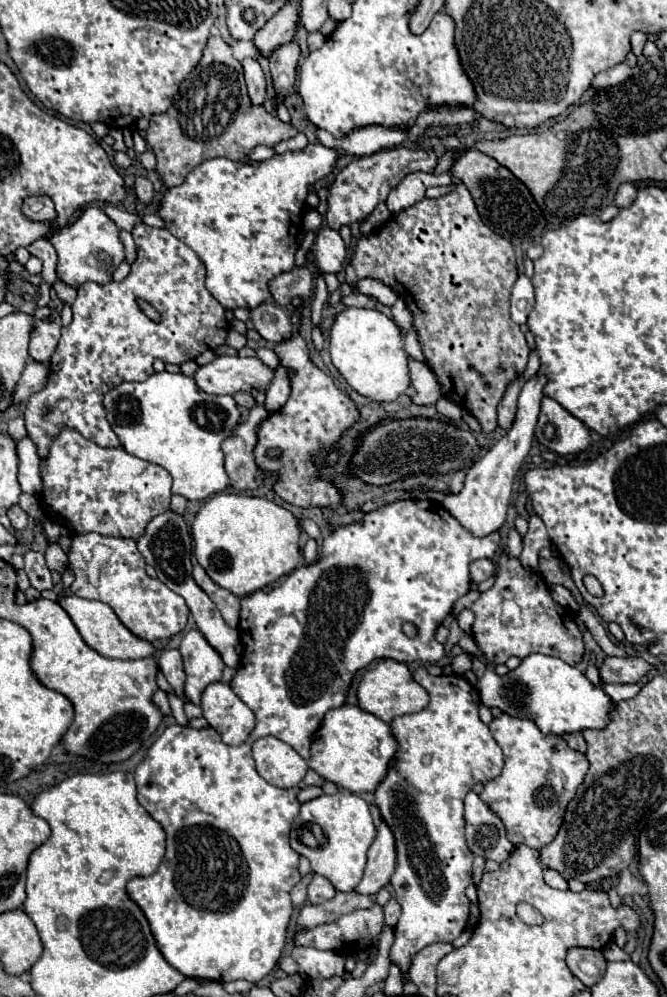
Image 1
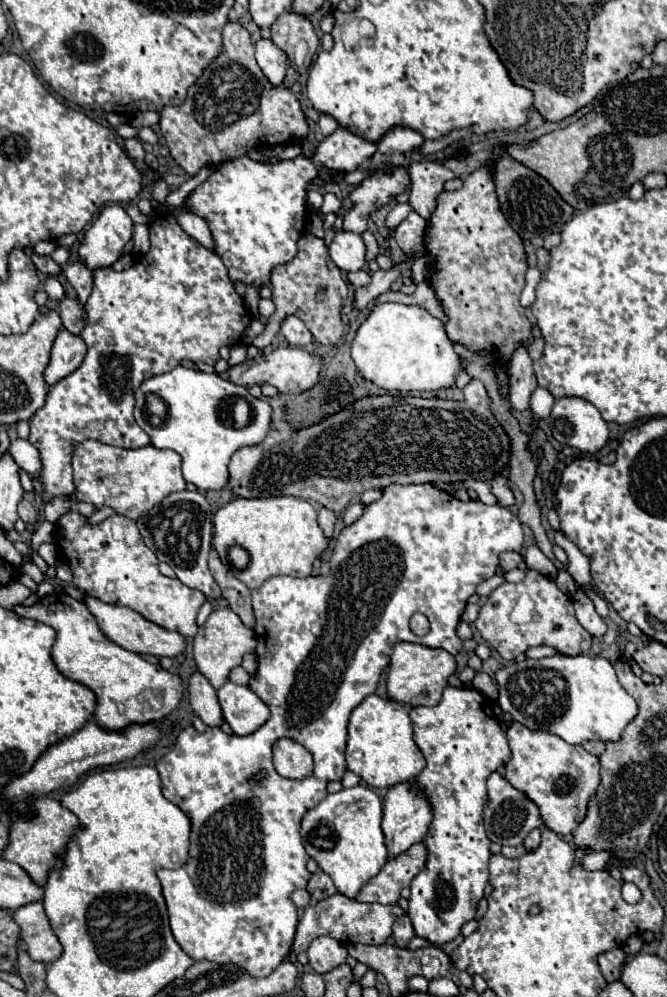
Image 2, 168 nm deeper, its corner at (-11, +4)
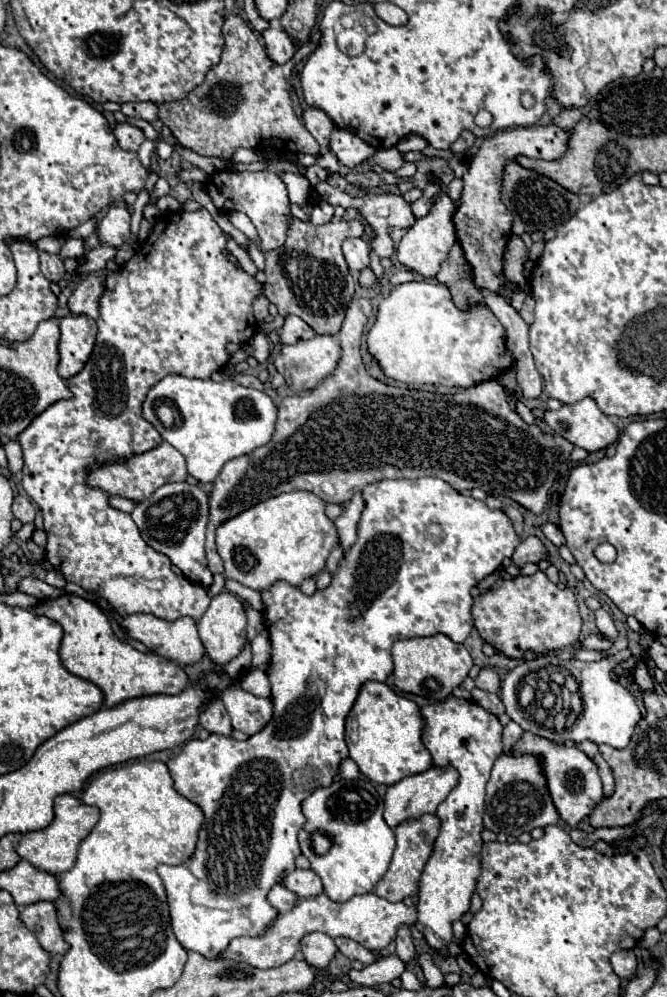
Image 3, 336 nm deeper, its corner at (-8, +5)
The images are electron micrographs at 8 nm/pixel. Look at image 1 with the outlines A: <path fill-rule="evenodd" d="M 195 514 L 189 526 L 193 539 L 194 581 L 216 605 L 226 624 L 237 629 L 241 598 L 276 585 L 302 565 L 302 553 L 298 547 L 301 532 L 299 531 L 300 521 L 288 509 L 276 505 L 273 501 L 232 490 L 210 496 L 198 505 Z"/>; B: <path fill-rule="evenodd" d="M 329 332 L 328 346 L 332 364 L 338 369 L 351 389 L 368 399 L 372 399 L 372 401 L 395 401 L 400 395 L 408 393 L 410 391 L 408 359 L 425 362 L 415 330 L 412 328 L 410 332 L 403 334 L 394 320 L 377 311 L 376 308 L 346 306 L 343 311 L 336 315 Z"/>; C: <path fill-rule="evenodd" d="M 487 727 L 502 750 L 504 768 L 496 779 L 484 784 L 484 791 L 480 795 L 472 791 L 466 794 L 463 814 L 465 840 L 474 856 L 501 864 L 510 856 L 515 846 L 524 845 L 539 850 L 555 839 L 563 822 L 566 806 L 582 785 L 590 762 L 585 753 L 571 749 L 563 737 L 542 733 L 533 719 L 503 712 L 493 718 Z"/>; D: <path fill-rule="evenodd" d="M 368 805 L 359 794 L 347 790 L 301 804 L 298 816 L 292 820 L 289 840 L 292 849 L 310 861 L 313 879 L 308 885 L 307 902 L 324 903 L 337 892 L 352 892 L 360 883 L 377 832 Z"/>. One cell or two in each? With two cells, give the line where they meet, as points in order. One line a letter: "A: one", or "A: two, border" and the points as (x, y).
A: two, border (194, 562), (196, 561), (205, 573), (219, 586), (226, 588), (240, 598)
B: one
C: two, border (479, 795), (481, 801), (500, 820), (507, 839), (514, 846)
D: two, border (313, 874), (316, 873), (324, 876), (337, 891)

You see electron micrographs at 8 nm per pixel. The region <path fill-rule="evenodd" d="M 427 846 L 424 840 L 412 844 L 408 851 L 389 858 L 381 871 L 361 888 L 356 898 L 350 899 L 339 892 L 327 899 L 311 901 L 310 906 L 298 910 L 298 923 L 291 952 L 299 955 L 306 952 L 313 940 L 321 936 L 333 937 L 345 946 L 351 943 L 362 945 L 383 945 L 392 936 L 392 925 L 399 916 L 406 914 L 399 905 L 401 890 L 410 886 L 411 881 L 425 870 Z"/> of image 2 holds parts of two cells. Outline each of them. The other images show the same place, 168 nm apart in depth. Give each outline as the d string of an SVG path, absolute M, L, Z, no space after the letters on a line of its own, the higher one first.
M424 840L412 844L408 851L389 858L381 871L361 888L356 898L365 903L397 904L401 890L425 870L427 846Z
M337 892L327 899L311 901L310 906L298 910L298 923L295 938L292 939L291 952L295 955L306 952L310 943L321 936L333 937L345 946L351 943L383 945L392 936L393 923L403 914L406 914L405 911L397 904L365 903Z

